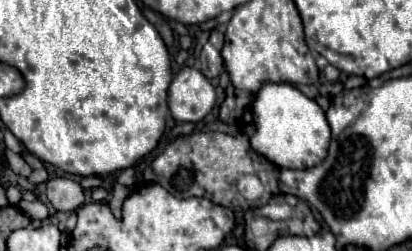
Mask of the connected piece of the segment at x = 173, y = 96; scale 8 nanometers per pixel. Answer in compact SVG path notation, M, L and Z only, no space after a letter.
M182 67L168 87L168 107L176 121L200 121L214 103L212 83L194 67Z

